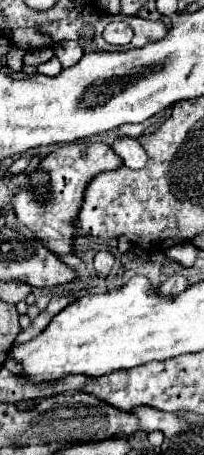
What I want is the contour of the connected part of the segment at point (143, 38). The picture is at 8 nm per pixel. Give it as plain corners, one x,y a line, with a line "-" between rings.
128,16
126,22
132,26
134,30
134,38
130,44
126,44
126,50
132,50
132,48
142,48
154,40
160,40
168,28
164,26
164,22
160,20
142,20
142,18
136,18
136,16

